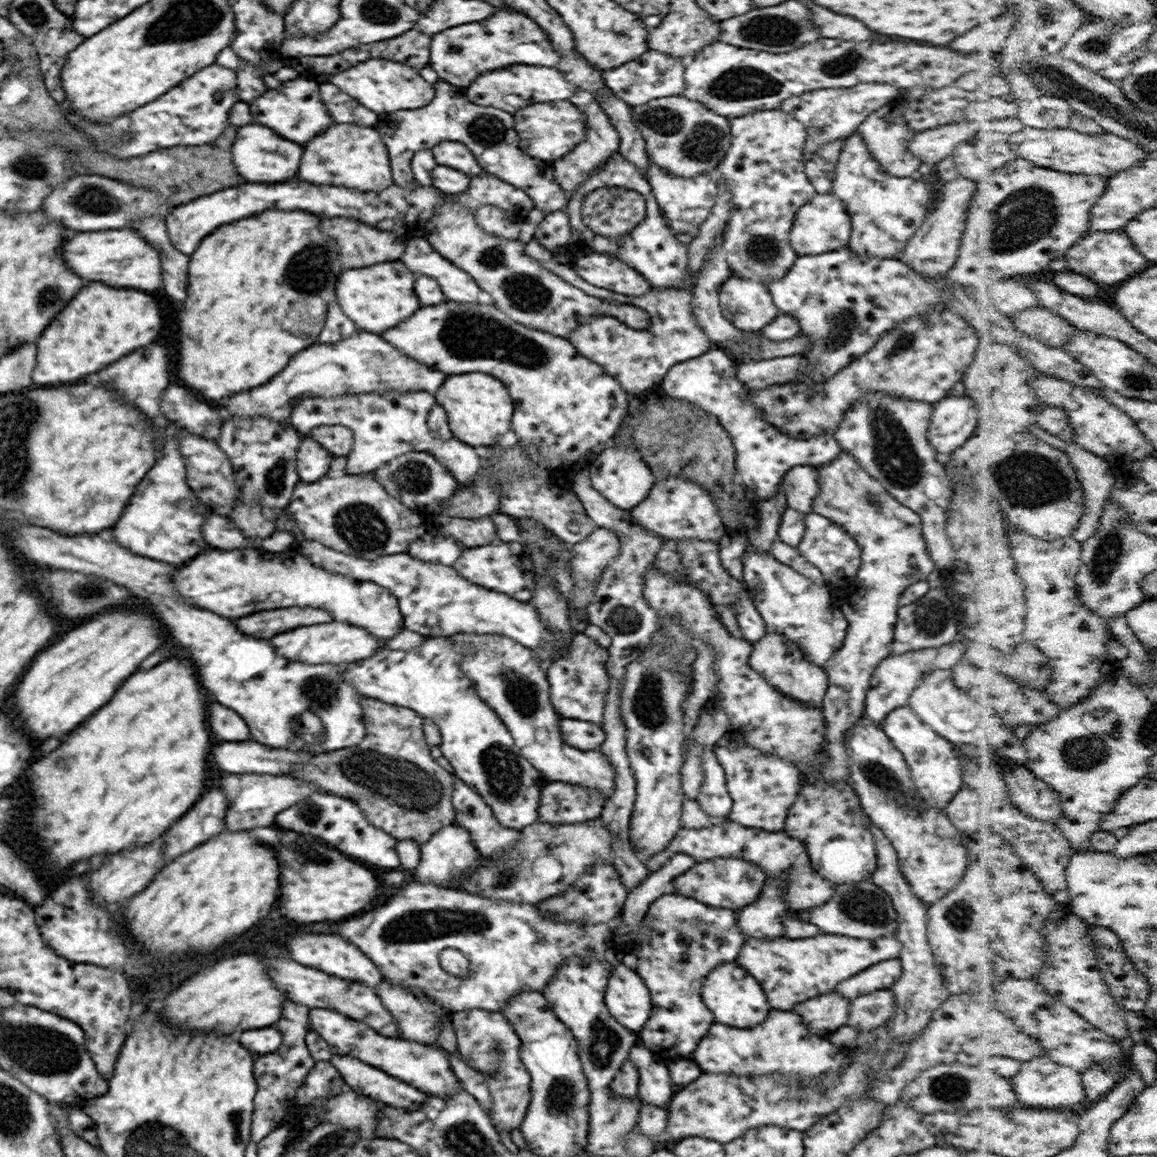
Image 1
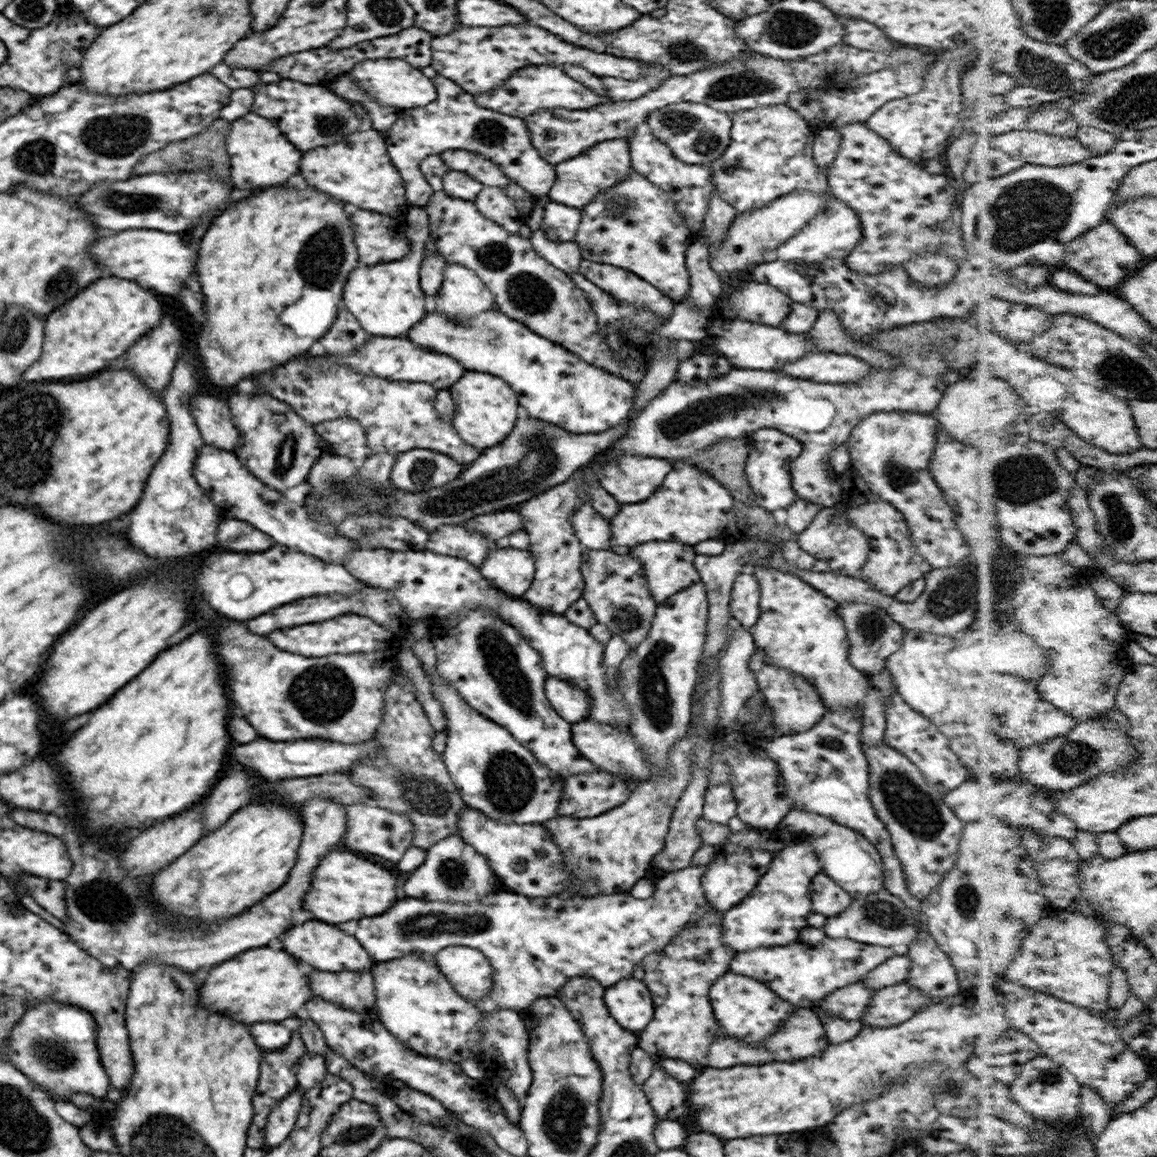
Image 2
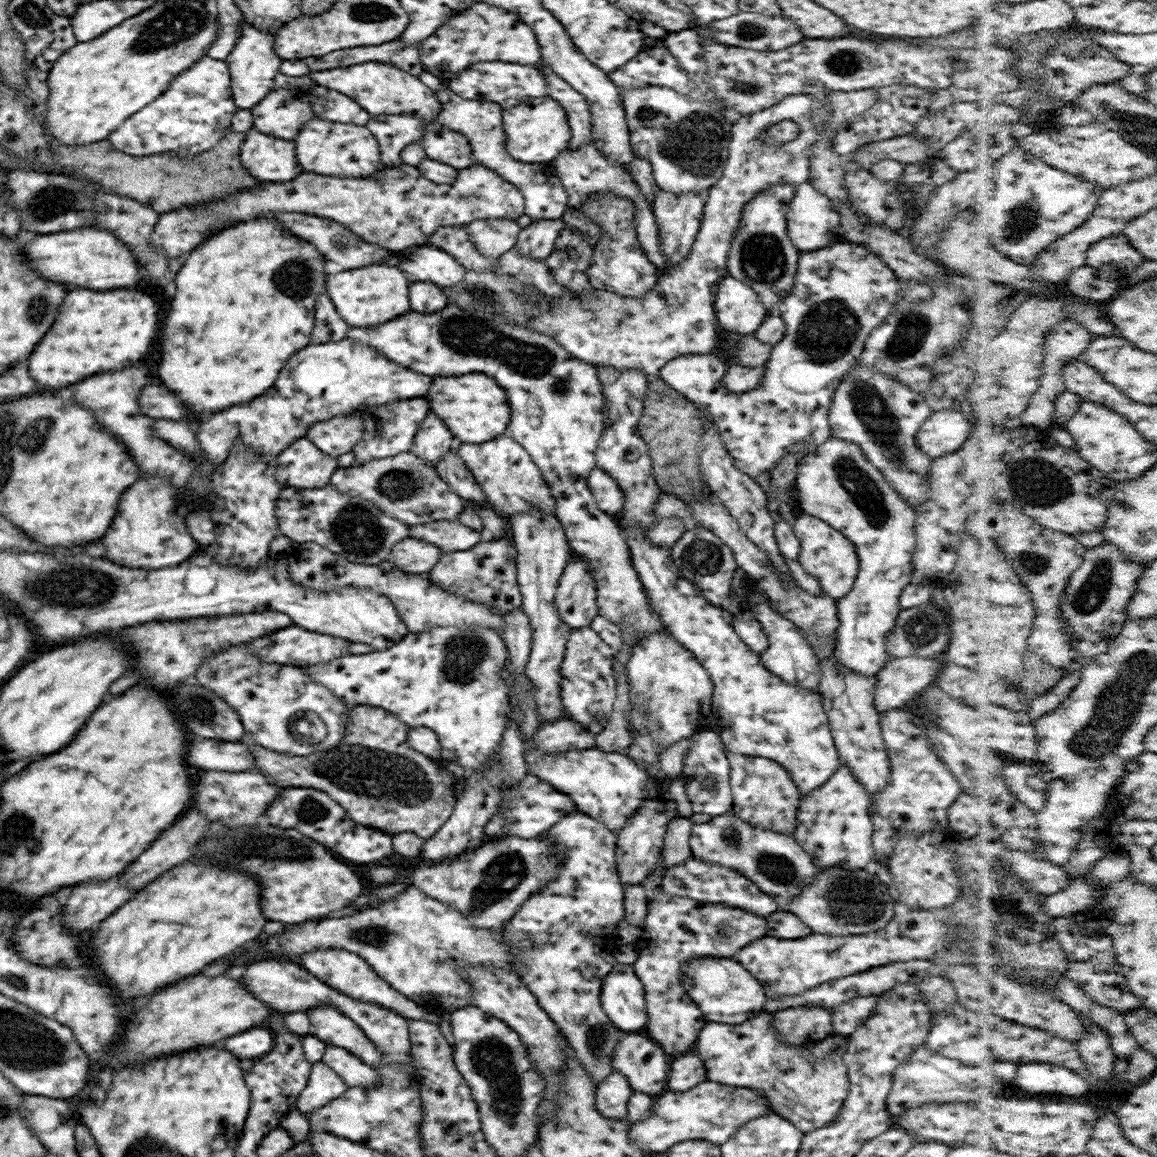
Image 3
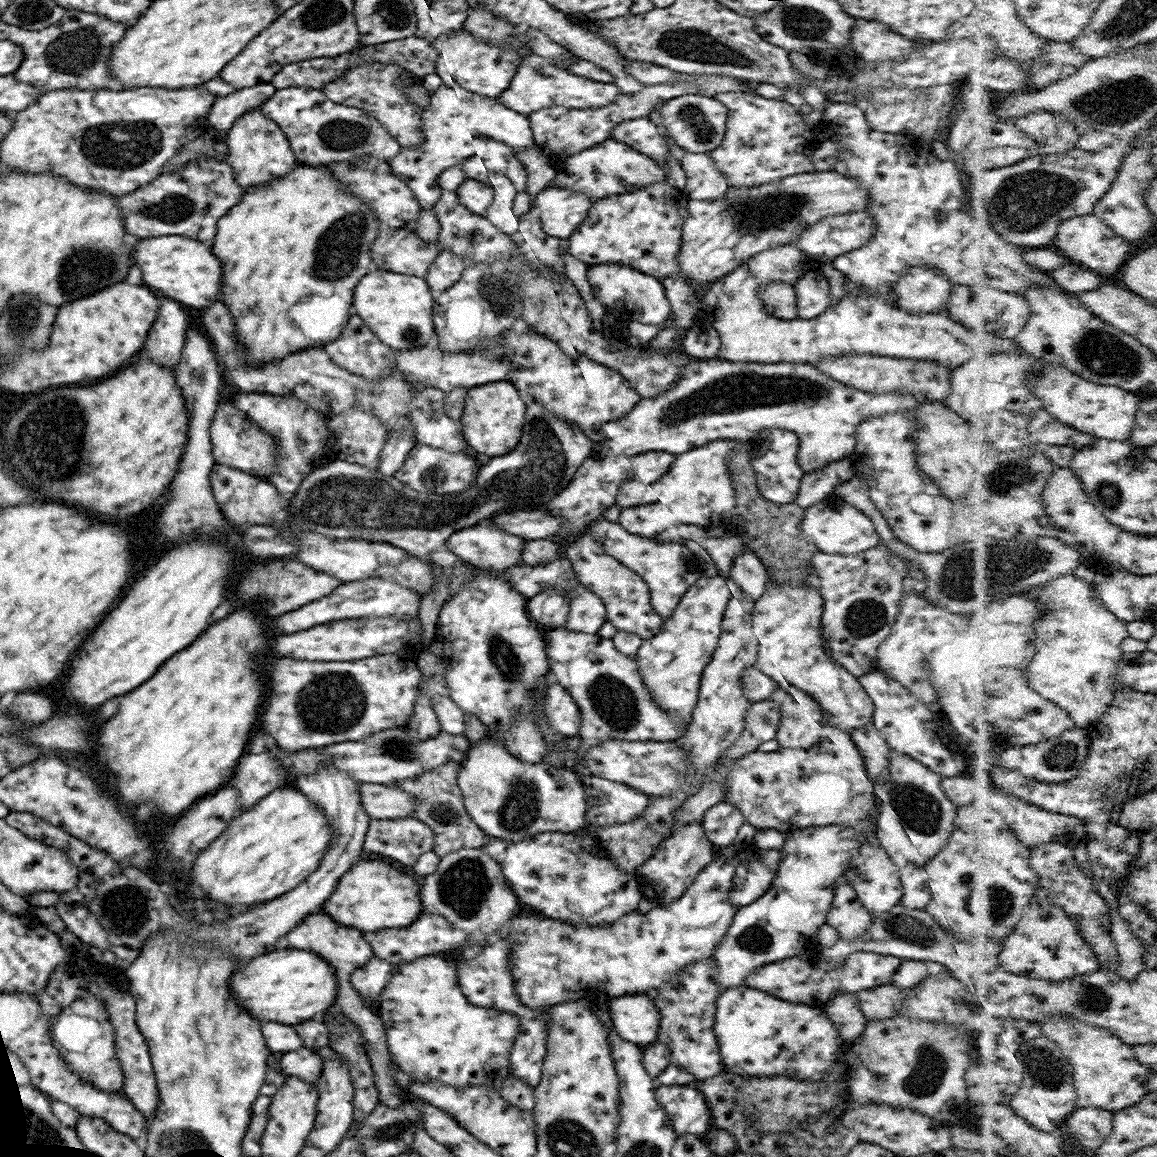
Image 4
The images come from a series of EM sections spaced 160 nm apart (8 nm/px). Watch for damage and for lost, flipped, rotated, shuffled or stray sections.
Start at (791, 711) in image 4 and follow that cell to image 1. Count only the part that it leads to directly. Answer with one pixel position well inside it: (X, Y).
(779, 660)

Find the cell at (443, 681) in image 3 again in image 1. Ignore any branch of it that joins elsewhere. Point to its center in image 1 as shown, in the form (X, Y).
(429, 680)

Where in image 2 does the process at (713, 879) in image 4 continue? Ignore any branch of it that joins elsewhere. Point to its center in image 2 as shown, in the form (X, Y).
(532, 949)

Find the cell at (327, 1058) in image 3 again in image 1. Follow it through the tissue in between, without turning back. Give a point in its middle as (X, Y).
(359, 1076)

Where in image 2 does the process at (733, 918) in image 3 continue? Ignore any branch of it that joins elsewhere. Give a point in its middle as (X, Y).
(680, 977)

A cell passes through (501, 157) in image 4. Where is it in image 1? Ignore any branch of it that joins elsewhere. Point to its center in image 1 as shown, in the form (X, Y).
(454, 155)

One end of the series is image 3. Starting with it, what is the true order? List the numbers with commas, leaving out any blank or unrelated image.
3, 1, 2, 4

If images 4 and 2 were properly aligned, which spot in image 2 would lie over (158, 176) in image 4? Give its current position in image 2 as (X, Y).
(153, 168)

